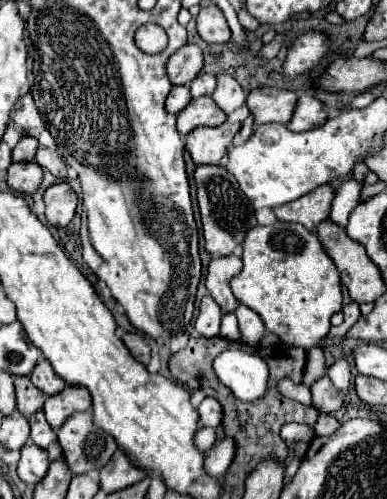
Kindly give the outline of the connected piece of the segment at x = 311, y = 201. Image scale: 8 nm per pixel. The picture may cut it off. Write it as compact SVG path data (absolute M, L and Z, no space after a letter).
M325 183L313 189L313 193L299 197L297 201L273 209L273 213L277 215L279 221L295 221L295 223L301 223L305 229L313 231L317 223L329 217L329 211L331 211L329 207L331 207L333 197L335 197L333 185Z

